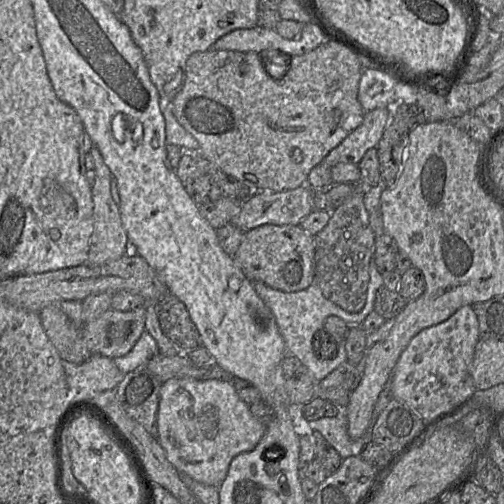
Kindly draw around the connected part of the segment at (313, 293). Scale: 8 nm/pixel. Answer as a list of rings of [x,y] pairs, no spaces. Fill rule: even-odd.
[[[374,258],[369,262],[369,283],[365,306],[358,313],[349,313],[341,307],[325,298],[317,282],[314,281],[309,287],[300,291],[284,292],[274,289],[262,282],[253,282],[258,296],[264,301],[275,316],[280,334],[282,335],[287,353],[297,357],[311,372],[314,379],[319,382],[335,370],[343,362],[347,361],[345,341],[338,343],[337,354],[333,359],[321,359],[313,350],[313,338],[323,331],[324,321],[329,316],[341,318],[349,326],[361,326],[367,315],[374,310],[375,296],[383,286],[383,275],[377,270]]]

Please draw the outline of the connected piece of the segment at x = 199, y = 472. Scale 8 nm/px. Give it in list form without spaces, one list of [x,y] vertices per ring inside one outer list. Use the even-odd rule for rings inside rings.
[[[173,378],[163,382],[160,388],[157,429],[157,439],[167,459],[181,474],[207,485],[220,486],[233,458],[254,449],[265,434],[266,425],[251,413],[250,406],[239,397],[229,380]]]

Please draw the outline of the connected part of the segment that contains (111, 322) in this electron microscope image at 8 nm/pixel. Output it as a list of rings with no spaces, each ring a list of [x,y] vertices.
[[[58,304],[48,305],[39,311],[43,328],[62,360],[81,364],[94,354],[111,359],[126,355],[145,331],[146,307],[131,311],[109,309],[91,322],[76,326]]]

